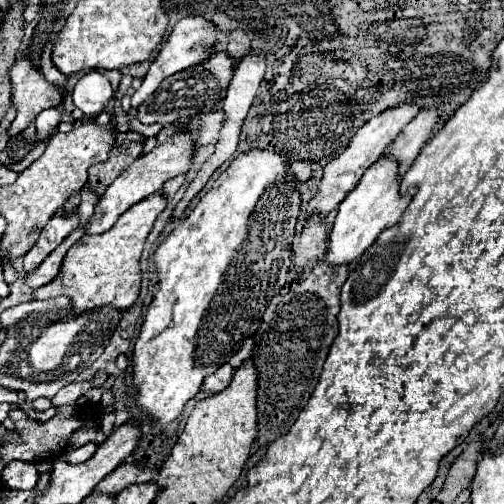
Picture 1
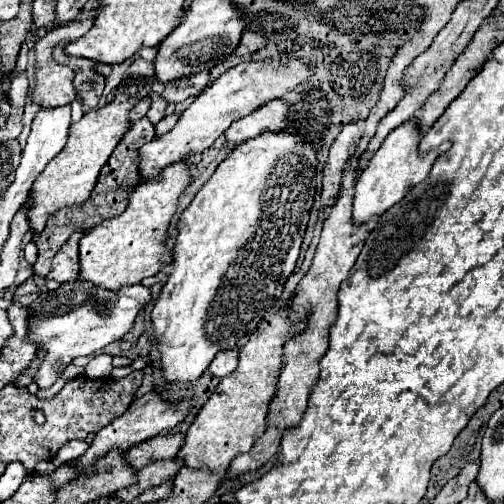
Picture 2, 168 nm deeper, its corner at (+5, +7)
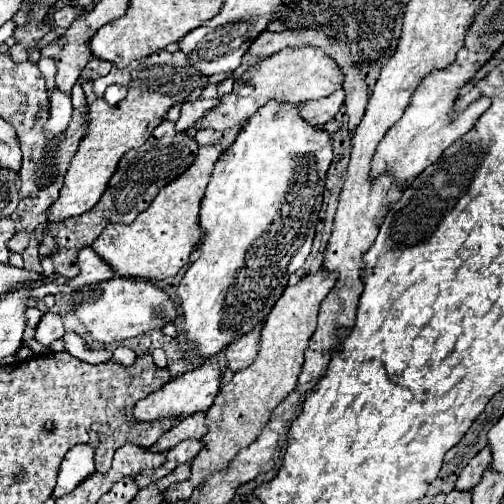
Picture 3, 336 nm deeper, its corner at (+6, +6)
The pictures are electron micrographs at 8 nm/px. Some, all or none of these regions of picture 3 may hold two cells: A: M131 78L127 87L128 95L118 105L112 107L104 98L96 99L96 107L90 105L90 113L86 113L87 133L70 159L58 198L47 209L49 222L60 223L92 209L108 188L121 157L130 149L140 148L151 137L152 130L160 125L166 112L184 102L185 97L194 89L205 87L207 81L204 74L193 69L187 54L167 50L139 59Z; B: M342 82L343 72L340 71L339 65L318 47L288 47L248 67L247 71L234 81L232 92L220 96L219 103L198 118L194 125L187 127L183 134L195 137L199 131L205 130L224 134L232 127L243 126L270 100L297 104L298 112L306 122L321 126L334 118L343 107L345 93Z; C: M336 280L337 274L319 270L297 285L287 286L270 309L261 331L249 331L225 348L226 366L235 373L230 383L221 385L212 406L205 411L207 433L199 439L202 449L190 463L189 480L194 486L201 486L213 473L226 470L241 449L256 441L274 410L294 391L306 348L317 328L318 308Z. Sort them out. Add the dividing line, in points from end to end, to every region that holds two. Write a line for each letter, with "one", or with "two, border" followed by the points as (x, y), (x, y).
A: one
B: two, border (341, 88), (326, 96), (305, 100), (297, 104)
C: two, border (260, 332), (258, 348), (254, 359), (244, 368), (234, 371)

